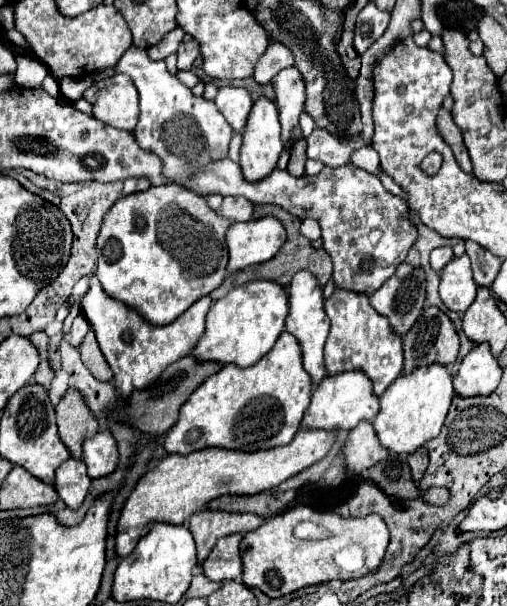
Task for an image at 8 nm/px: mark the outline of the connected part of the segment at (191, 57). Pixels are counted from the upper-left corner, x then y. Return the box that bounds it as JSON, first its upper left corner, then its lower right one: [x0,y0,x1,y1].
[177,41,201,69]

